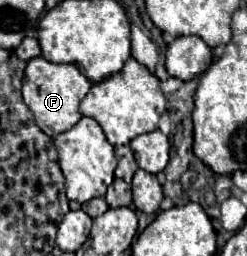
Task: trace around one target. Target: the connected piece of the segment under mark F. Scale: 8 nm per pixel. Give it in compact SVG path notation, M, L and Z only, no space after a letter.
M35 57L25 67L25 79L23 79L23 99L25 105L31 109L37 127L55 139L55 135L71 129L79 119L79 103L91 89L91 83L87 77L77 69L77 65L57 65L49 63L43 57Z

